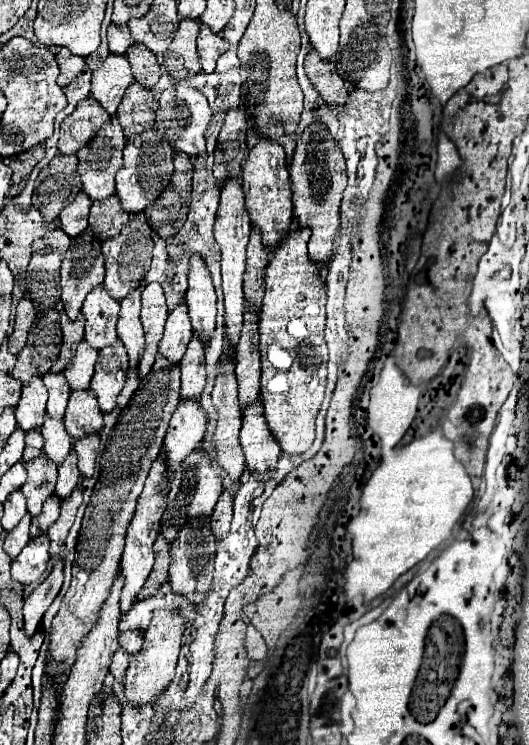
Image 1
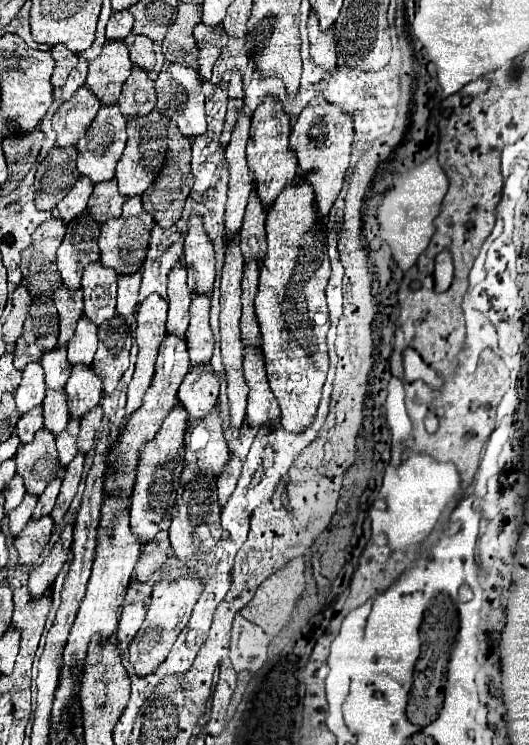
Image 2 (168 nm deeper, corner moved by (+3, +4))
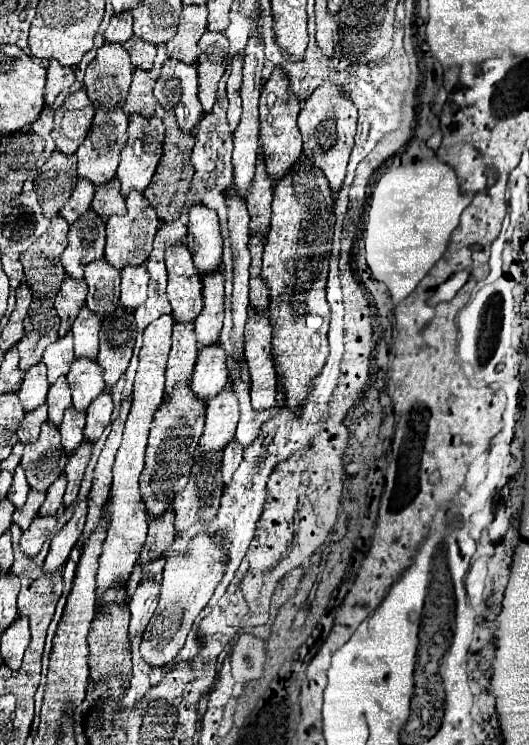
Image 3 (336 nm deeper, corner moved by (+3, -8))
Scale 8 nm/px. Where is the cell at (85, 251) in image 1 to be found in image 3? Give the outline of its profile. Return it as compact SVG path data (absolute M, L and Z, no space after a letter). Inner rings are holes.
M87 210L69 228L69 246L61 254L63 268L69 276L81 280L85 264L99 260L105 248L105 222L95 210Z

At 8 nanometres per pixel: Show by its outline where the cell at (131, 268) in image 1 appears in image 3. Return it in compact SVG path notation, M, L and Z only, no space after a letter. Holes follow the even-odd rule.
M137 190L129 192L125 202L127 202L127 214L125 216L111 216L107 220L105 260L109 260L109 264L113 264L119 270L125 268L125 264L143 264L149 258L149 254L153 250L155 232L161 224L155 210L151 208L151 204L147 202L147 198L141 192L137 192Z

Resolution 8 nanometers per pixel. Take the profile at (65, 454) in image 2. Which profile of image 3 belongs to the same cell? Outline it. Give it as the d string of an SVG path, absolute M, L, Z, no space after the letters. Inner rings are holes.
M69 406L65 410L65 418L63 418L61 426L59 426L61 442L63 442L65 452L69 452L69 454L75 452L75 448L83 440L83 428L85 428L85 412L79 412L73 406Z

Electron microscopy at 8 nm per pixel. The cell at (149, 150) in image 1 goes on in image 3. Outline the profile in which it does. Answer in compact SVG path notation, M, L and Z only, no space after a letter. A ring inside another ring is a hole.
M131 114L129 116L129 128L127 128L127 144L121 150L121 160L117 168L117 178L121 180L121 194L127 196L131 190L143 192L147 184L151 182L157 162L163 152L163 138L165 138L165 128L159 116L141 116L141 114Z

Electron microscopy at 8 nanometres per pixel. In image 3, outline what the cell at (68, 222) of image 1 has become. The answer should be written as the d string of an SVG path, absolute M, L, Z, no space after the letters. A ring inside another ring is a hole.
M79 178L77 186L75 186L75 190L73 190L73 194L71 194L71 198L63 204L63 208L61 208L59 214L61 214L69 224L73 224L73 222L91 206L93 194L95 194L95 186L91 184L91 180Z

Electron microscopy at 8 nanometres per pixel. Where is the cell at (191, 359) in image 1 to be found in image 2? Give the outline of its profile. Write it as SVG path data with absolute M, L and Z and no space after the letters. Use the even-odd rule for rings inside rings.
M193 296L191 302L191 322L185 334L191 366L203 366L211 360L213 352L213 334L209 328L209 296Z

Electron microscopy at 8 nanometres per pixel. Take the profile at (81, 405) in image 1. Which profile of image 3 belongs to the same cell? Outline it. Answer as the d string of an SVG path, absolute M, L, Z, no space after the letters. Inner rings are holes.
M75 358L67 374L67 380L73 390L73 406L81 412L89 408L89 404L105 388L103 368L97 364L97 360L91 358Z

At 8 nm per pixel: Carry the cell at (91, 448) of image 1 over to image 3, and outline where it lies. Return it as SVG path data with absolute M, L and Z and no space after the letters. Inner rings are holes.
M105 388L87 408L87 426L85 426L85 438L89 442L97 442L97 438L103 434L105 426L111 422L111 410L113 410L113 400L111 400L111 390Z

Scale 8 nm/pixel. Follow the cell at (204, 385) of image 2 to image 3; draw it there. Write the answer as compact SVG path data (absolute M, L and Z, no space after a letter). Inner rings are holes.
M219 342L203 348L197 356L191 388L201 400L211 400L227 384L227 354Z

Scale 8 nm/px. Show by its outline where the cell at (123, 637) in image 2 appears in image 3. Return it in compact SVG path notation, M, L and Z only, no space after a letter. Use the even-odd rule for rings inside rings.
M149 578L139 584L135 594L131 596L129 610L131 610L131 626L129 626L129 636L141 636L145 632L145 626L149 624L157 600L161 594L161 582L155 578Z

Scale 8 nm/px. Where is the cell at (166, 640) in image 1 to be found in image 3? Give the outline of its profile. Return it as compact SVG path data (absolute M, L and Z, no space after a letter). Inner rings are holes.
M201 532L195 538L189 540L189 548L185 552L175 552L167 558L165 570L163 570L163 590L159 598L159 606L147 624L147 630L143 634L141 642L141 656L153 664L169 664L177 656L177 652L183 648L185 638L193 626L193 620L199 616L199 612L207 606L211 600L217 584L225 576L225 552L223 552L223 542L219 536Z

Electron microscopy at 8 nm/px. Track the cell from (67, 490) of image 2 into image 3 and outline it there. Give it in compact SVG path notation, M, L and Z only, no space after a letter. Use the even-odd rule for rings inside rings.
M83 440L81 446L79 446L79 448L69 456L69 460L67 460L65 476L67 476L69 484L67 484L67 492L65 492L65 506L71 506L73 500L77 498L79 484L81 484L81 480L83 480L83 474L85 474L89 456L91 456L91 448L93 448L93 444L91 444L89 440Z

